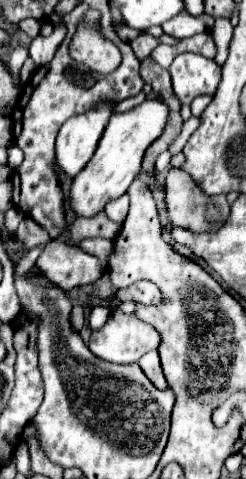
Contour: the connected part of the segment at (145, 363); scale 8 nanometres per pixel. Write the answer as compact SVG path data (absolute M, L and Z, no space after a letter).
M152 350L148 352L144 358L140 358L140 368L144 370L144 374L150 378L150 382L158 388L158 390L166 390L168 384L166 384L166 378L162 374L162 368L160 368L160 358L158 358L158 352Z

